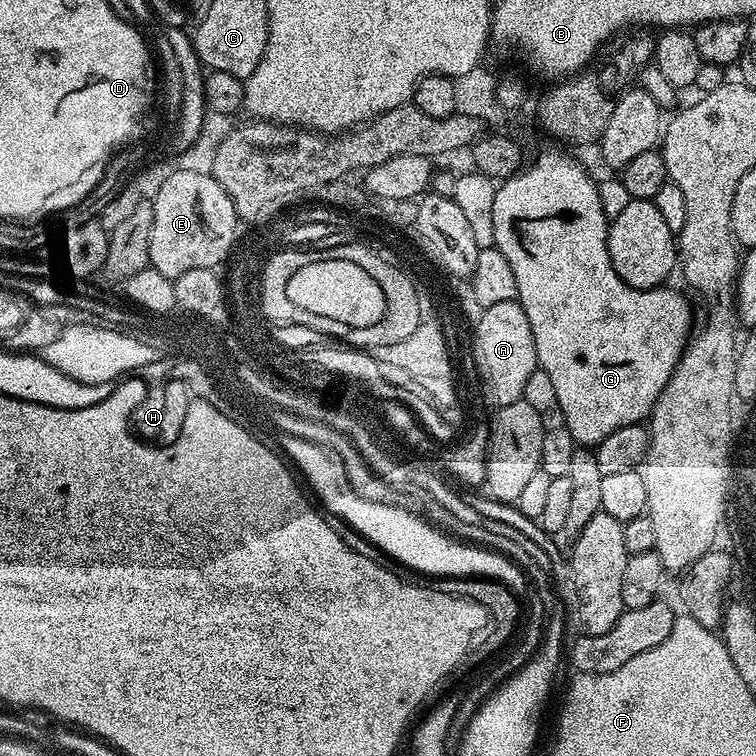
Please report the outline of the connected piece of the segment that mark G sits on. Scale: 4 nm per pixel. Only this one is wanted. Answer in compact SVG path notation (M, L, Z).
M544 152L529 168L528 165L521 167L515 176L503 181L497 187L494 198L494 246L514 269L514 282L518 282L516 299L519 300L522 310L526 310L526 318L530 318L530 330L534 334L536 363L550 378L554 391L558 394L558 406L562 406L562 414L566 414L566 426L570 426L570 434L580 446L598 445L607 436L614 434L614 430L622 430L622 426L647 421L659 405L662 390L666 382L670 382L694 332L692 308L682 293L675 292L674 289L668 288L669 286L632 288L614 270L610 262L610 250L606 239L606 217L596 186L597 181L588 177L587 170L574 157L567 156L564 152Z

